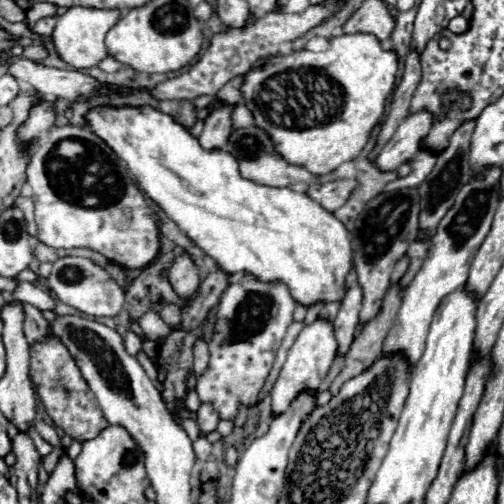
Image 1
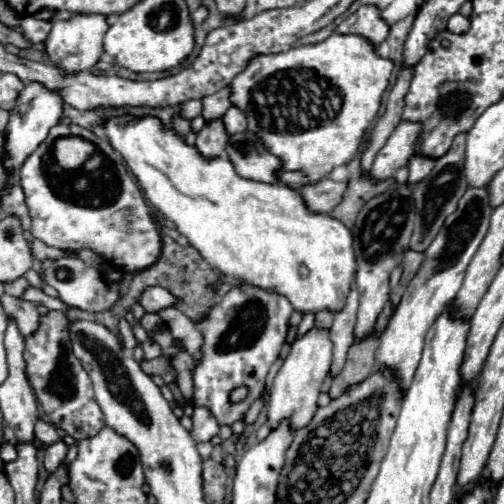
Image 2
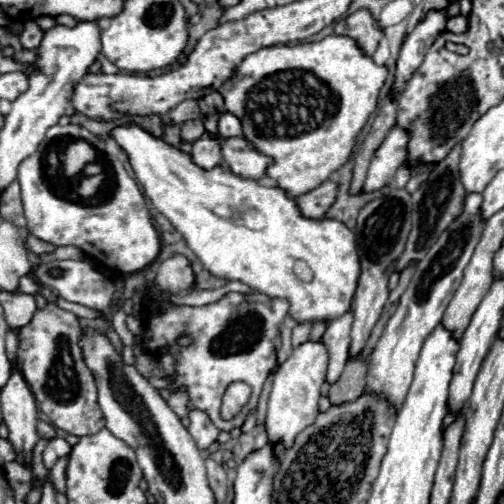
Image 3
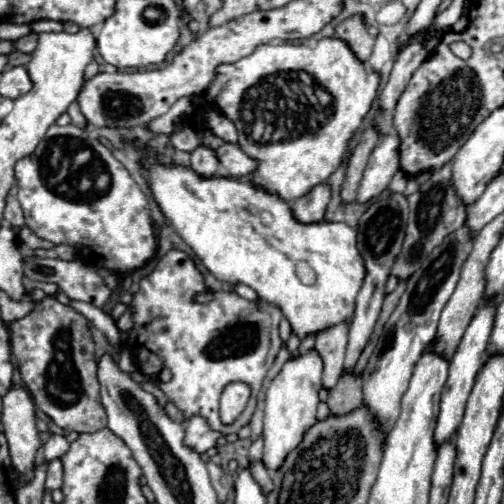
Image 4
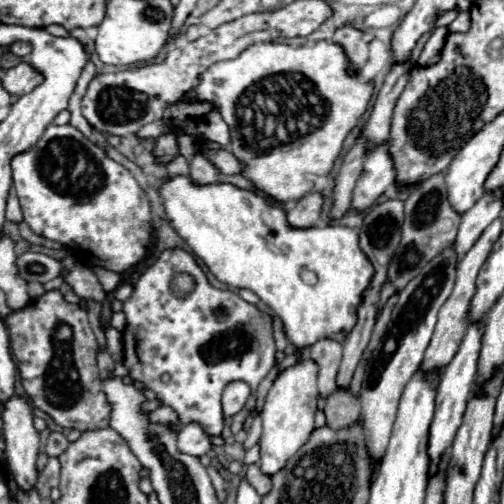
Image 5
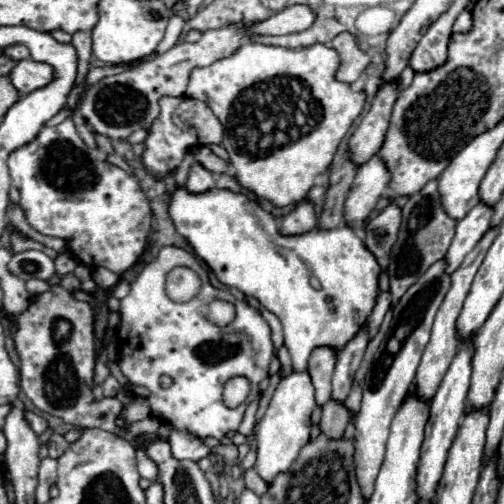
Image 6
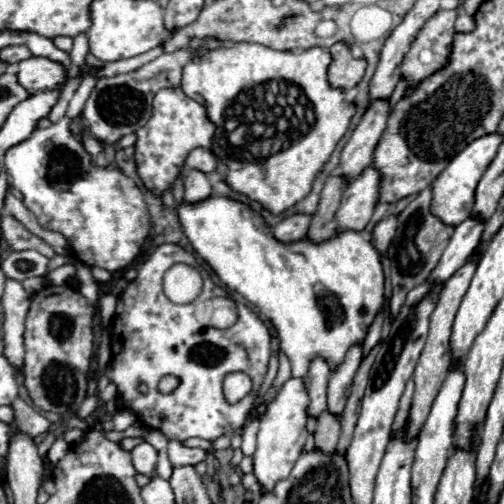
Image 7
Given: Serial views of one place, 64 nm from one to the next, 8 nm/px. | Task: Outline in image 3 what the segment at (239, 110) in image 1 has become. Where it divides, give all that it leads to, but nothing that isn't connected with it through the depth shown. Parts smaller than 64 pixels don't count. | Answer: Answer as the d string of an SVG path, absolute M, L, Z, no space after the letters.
M230 112L222 114L222 116L220 116L220 120L218 120L218 134L220 134L220 136L224 136L224 138L240 136L240 134L242 134L240 120L236 120L236 116L232 116Z

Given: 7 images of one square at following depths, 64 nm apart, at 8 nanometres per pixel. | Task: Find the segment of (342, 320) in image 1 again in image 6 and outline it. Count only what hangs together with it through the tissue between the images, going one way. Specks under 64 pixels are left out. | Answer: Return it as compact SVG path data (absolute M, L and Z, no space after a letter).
M330 346L314 348L308 360L308 370L312 372L312 384L316 388L316 402L322 406L330 400L332 394L332 374L336 368L338 352Z

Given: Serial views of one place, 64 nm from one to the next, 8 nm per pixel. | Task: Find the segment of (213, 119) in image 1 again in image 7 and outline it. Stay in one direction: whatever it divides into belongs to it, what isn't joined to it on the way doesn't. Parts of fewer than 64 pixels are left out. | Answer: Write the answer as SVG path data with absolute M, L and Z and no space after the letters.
M190 170L184 180L184 200L186 202L200 202L212 194L212 184L208 176L200 170Z

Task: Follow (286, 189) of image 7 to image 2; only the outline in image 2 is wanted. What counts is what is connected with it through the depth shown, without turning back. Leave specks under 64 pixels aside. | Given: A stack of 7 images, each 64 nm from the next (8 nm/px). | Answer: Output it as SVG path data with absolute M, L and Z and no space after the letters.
M332 34L316 46L298 46L280 54L256 56L250 60L248 68L232 80L230 100L244 110L248 128L262 138L268 152L282 160L278 176L284 184L294 188L308 184L310 180L322 180L336 166L342 166L356 156L368 126L380 110L382 94L390 84L392 70L394 62L380 56L370 40L356 34Z

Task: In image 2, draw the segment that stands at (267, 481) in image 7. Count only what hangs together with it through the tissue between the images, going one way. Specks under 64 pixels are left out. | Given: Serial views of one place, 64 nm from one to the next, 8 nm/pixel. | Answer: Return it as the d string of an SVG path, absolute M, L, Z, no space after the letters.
M312 328L310 332L306 332L300 340L296 340L290 348L290 354L286 356L278 376L274 378L272 390L270 390L270 402L268 402L268 422L272 428L278 426L280 420L288 418L290 426L294 430L304 428L314 412L316 412L316 400L320 394L320 386L322 380L326 378L326 374L330 372L330 364L332 364L332 340L328 336L328 330L324 328Z

